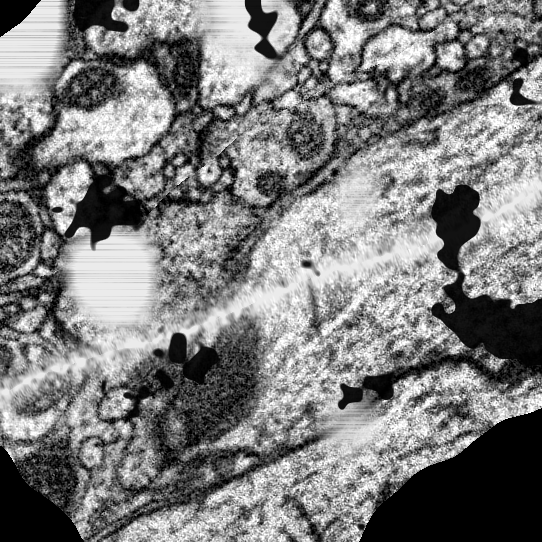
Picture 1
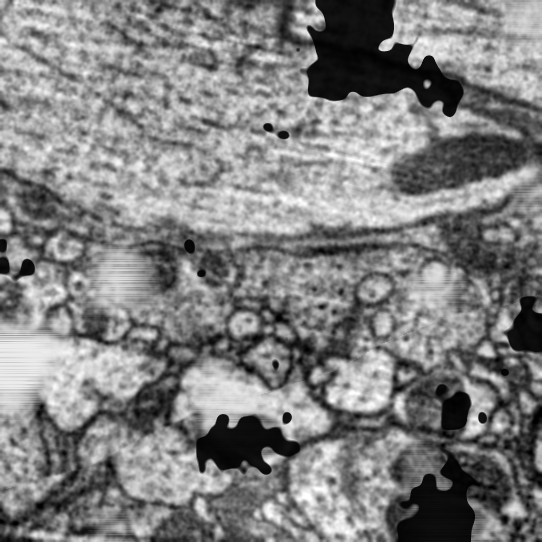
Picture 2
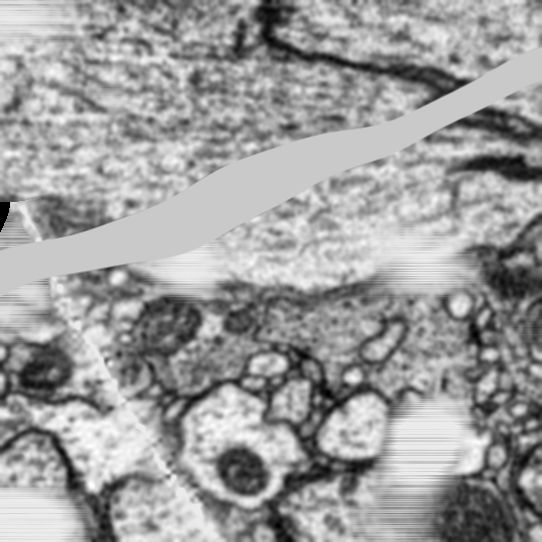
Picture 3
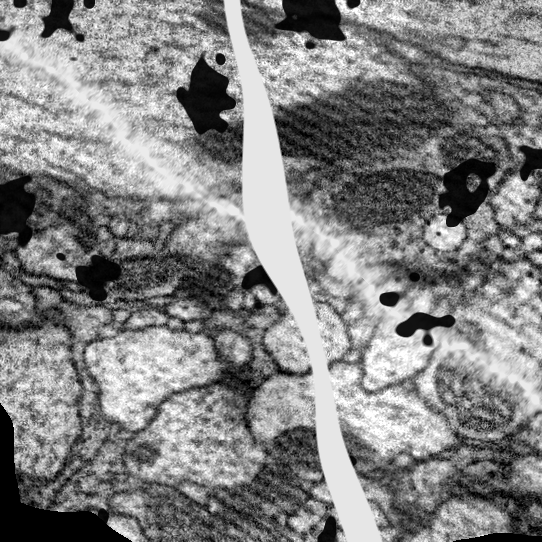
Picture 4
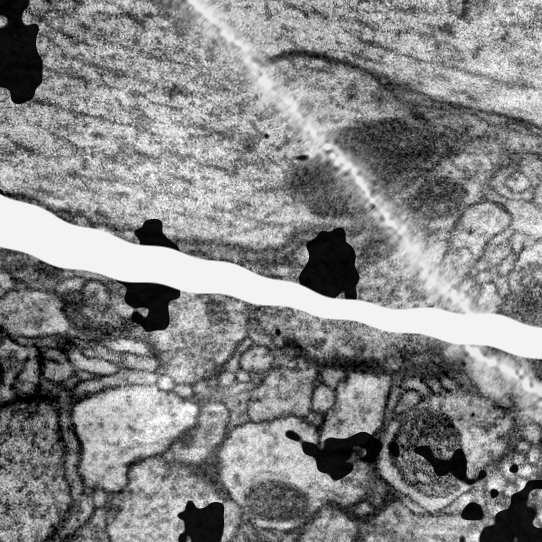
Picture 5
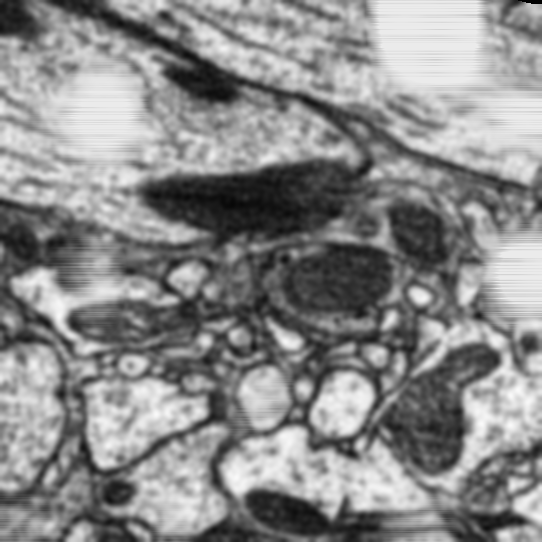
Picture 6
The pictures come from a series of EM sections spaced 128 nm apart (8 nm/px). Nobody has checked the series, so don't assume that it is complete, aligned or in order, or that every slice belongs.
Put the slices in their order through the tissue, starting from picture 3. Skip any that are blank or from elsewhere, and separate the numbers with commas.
3, 2, 1, 5, 4, 6

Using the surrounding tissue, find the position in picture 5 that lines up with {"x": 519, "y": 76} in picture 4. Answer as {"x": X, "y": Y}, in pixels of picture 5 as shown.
{"x": 479, "y": 116}

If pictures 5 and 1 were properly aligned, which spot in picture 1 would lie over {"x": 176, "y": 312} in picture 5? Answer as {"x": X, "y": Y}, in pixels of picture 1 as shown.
{"x": 305, "y": 158}

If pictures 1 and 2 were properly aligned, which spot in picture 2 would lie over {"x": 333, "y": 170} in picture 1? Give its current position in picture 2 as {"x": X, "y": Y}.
{"x": 160, "y": 226}

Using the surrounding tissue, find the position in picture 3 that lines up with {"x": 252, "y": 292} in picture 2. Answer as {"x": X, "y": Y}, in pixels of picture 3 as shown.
{"x": 276, "y": 331}

